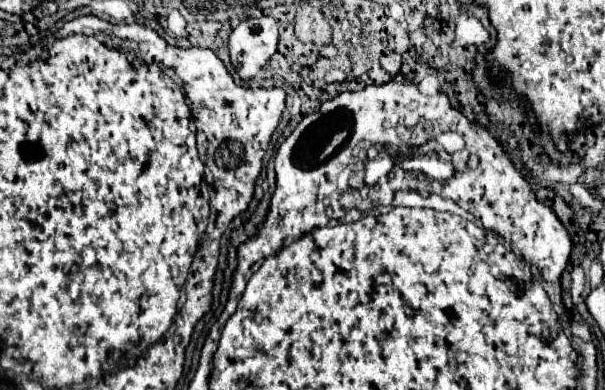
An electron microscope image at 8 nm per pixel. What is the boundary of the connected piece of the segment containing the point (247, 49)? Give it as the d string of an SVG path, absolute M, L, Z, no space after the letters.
M250 17L230 35L230 57L238 75L254 79L278 47L278 25L274 17Z

